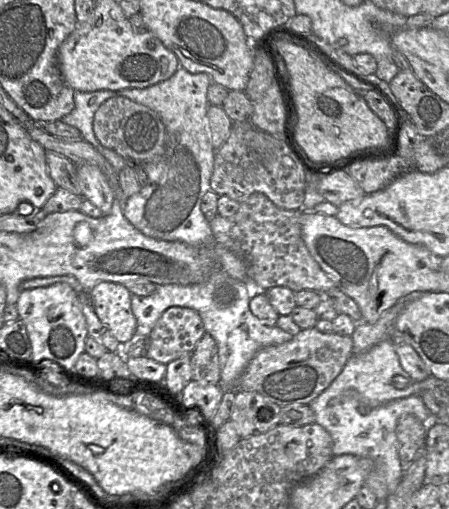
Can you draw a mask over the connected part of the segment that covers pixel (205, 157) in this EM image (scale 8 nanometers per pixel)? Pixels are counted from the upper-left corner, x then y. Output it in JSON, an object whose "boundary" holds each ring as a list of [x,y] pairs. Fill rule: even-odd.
{"boundary":[[[179,67],[169,79],[146,88],[75,91],[74,109],[60,120],[78,129],[83,140],[91,144],[118,173],[131,163],[97,141],[92,127],[96,110],[110,98],[124,97],[152,109],[159,115],[166,129],[165,152],[158,160],[142,165],[148,184],[138,193],[127,197],[123,203],[124,218],[148,237],[181,241],[198,247],[213,243],[209,220],[200,209],[203,195],[211,189],[210,179],[216,151],[207,122],[207,90],[212,83],[214,82],[207,73],[190,73]]]}

